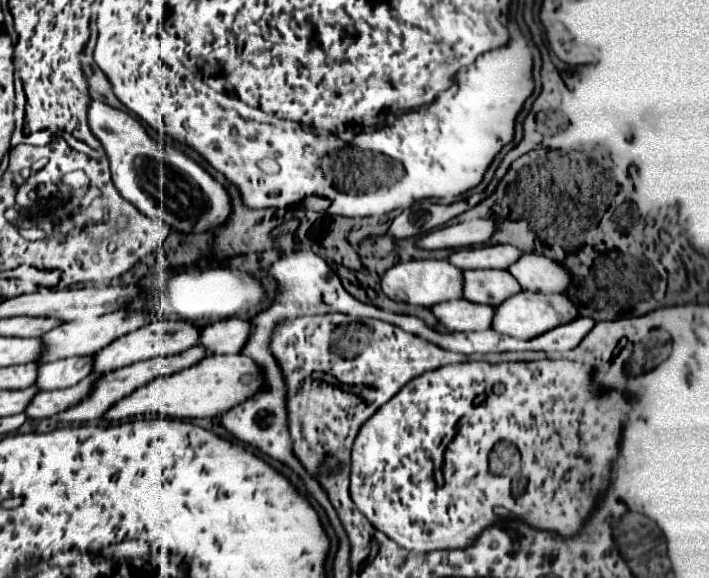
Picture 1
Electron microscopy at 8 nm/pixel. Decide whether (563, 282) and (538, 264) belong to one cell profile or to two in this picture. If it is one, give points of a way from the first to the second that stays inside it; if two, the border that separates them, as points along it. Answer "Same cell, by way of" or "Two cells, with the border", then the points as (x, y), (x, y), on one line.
Same cell, by way of (548, 276)

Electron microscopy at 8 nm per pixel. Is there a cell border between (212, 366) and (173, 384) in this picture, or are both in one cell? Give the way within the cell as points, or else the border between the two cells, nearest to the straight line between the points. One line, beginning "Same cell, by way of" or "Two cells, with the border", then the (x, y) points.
Same cell, by way of (200, 390)

